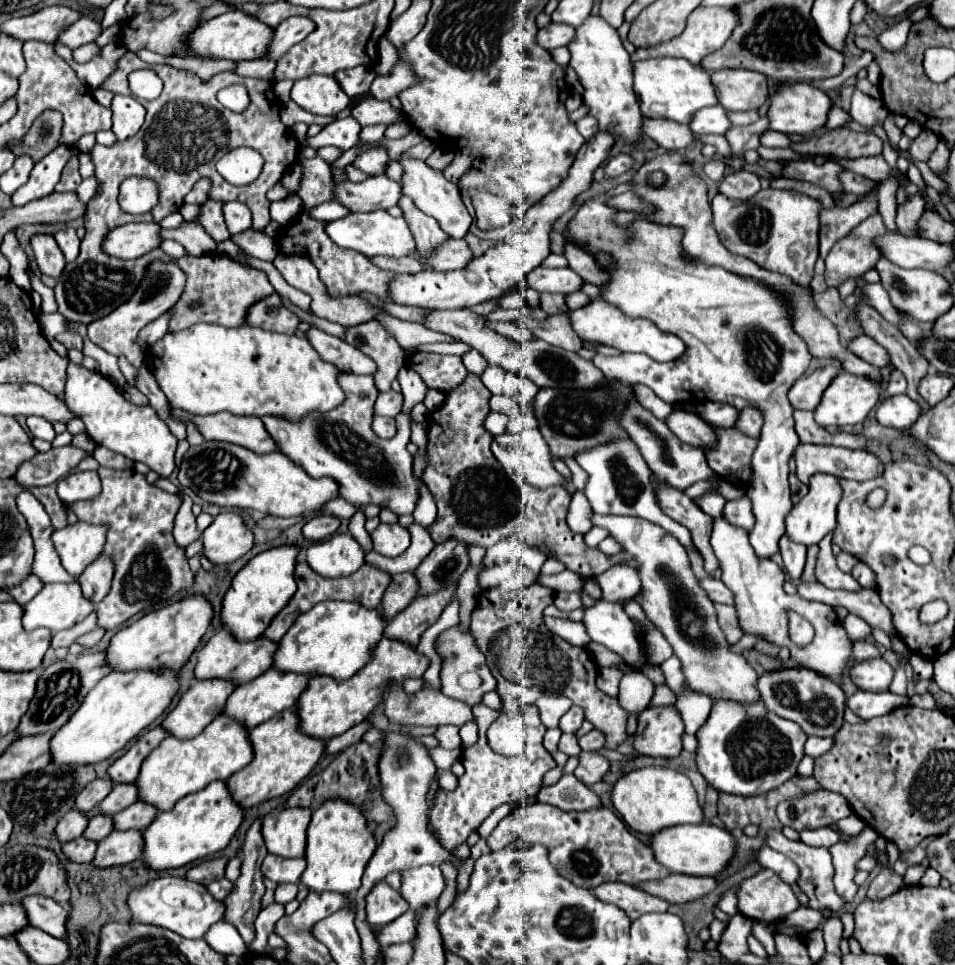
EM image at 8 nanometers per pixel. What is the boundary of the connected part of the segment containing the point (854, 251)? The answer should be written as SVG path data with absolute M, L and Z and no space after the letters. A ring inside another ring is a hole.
M879 213L865 219L853 233L839 239L825 257L825 281L829 287L839 287L845 279L861 277L867 269L873 269L881 259L881 253L873 245L877 235L885 233L885 225Z

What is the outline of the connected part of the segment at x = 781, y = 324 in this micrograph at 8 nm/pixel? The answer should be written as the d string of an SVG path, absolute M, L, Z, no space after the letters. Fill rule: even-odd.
M607 197L589 199L569 223L569 241L587 253L605 251L613 255L613 269L609 269L611 281L603 287L603 299L621 307L629 317L645 317L651 319L661 331L677 335L685 347L687 355L681 355L677 361L659 363L643 353L621 353L618 356L595 355L591 361L605 373L607 379L623 381L623 383L643 383L657 397L667 403L703 403L703 401L721 401L731 403L741 411L746 407L757 407L763 411L763 431L753 453L753 483L747 491L753 501L755 525L749 531L749 543L759 559L771 559L779 551L779 539L785 533L785 515L791 511L791 495L789 495L789 457L799 445L799 437L795 433L793 405L787 399L793 383L807 371L811 363L809 349L805 341L791 327L791 315L785 301L755 279L741 279L721 267L705 267L703 263L689 263L681 255L681 231L677 227L657 227L655 223L645 223L637 219L629 227L617 227L611 223L611 217L617 213L615 209L605 205Z

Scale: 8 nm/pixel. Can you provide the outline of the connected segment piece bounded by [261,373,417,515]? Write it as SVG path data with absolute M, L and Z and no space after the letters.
M339 373L339 387L345 391L345 401L325 413L309 413L299 421L285 417L261 417L265 429L293 463L303 467L313 479L331 477L339 485L339 497L351 505L377 503L389 507L397 515L413 513L417 503L417 479L413 479L413 457L407 451L409 443L409 417L397 415L397 435L383 441L371 431L374 404L379 392L373 387L371 375Z

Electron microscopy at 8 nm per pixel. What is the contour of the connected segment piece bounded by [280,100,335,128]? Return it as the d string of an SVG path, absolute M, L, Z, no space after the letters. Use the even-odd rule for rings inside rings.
M288 101L280 113L282 123L290 128L295 123L306 123L307 125L318 124L322 128L335 121L334 116L317 116L305 111L299 107L294 101Z

